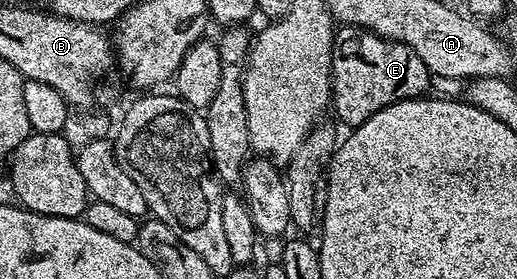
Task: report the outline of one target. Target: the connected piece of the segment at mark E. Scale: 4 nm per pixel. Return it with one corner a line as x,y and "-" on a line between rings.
342,25
334,34
334,46
330,56
330,96
332,113
353,127
364,123
376,111
404,99
423,96
432,82
430,68
403,41
390,41
360,29
357,25

